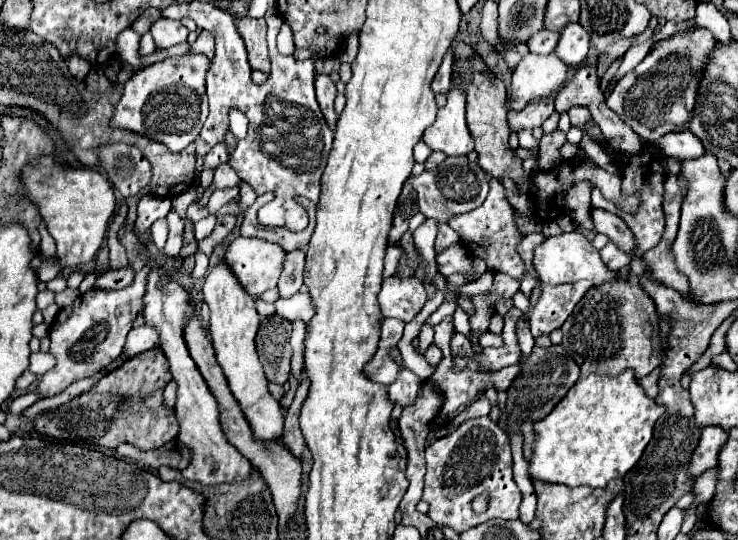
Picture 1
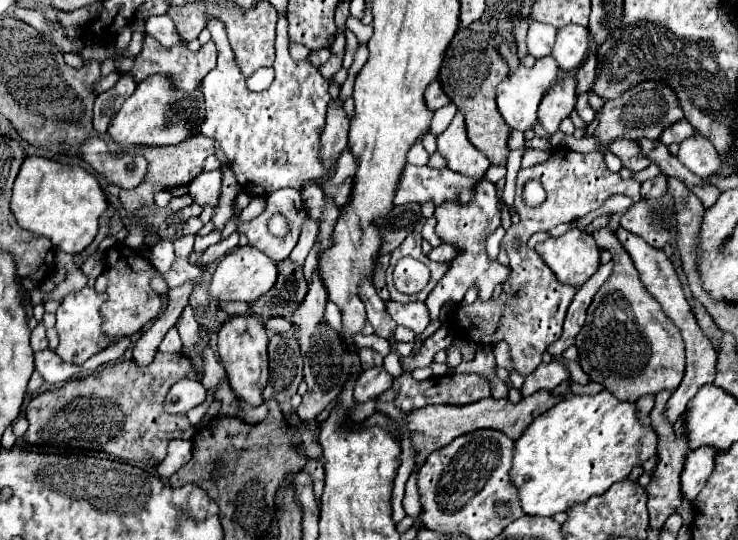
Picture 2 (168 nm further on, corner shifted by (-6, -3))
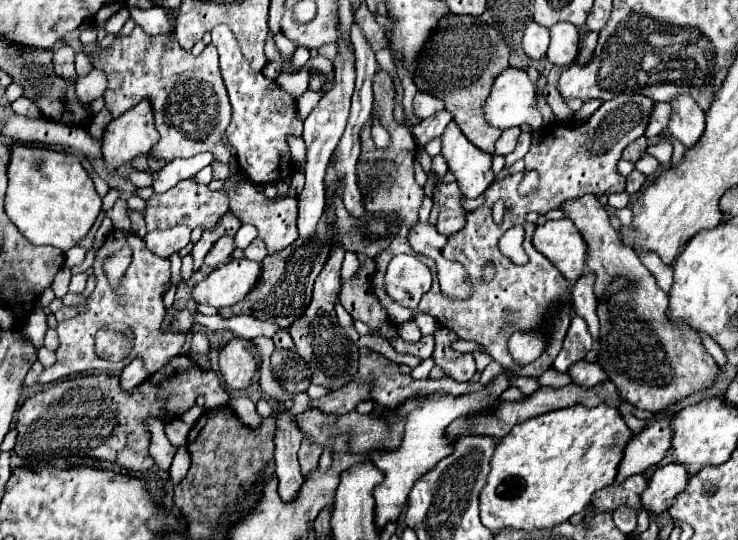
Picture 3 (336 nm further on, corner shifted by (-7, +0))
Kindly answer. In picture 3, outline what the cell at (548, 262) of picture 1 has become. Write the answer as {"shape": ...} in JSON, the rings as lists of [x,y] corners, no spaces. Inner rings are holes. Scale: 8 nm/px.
{"shape":[[[567,218],[549,220],[543,226],[537,226],[533,234],[533,246],[553,262],[553,266],[569,280],[575,282],[585,268],[585,242]]]}

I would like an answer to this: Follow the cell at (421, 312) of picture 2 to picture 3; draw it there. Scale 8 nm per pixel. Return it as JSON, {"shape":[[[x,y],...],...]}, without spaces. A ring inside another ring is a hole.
{"shape":[[[419,314],[415,318],[415,322],[417,322],[417,326],[421,328],[423,334],[433,334],[439,328],[439,322],[435,322],[435,318],[431,318],[429,314]]]}

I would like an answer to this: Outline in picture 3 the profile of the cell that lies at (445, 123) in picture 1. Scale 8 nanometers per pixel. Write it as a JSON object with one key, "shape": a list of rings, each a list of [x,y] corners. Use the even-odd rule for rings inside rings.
{"shape":[[[451,122],[441,136],[443,140],[443,158],[449,164],[449,170],[455,174],[455,180],[465,198],[481,196],[495,180],[491,170],[491,156],[477,146],[471,146],[461,134],[459,126]]]}

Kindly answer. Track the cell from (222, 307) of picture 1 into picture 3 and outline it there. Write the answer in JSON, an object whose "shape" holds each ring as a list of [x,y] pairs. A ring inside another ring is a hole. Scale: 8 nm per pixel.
{"shape":[[[233,338],[219,352],[219,370],[231,390],[249,388],[259,379],[259,358],[253,344],[243,338]]]}

